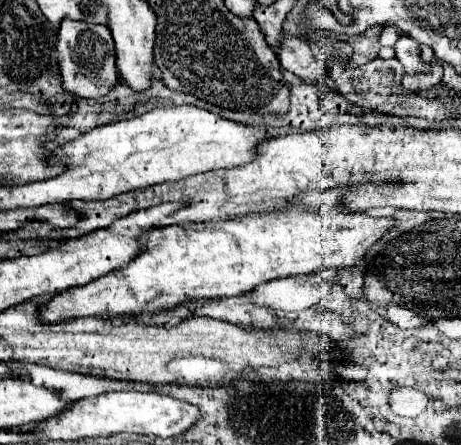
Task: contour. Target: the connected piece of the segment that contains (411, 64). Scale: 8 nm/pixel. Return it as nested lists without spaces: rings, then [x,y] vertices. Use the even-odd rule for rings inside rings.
[[[400,34],[398,42],[394,44],[394,50],[396,50],[396,58],[402,62],[406,72],[426,70],[426,66],[420,64],[420,54],[418,54],[418,48],[412,38],[406,38],[404,34]]]

